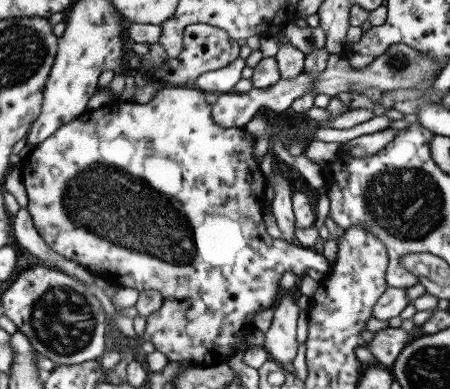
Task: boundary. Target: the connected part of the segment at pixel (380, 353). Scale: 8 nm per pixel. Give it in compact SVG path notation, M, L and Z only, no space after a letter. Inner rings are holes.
M386 327L374 332L373 338L363 345L376 358L377 362L391 366L409 340L413 340L413 336L410 336L408 332L399 327Z

